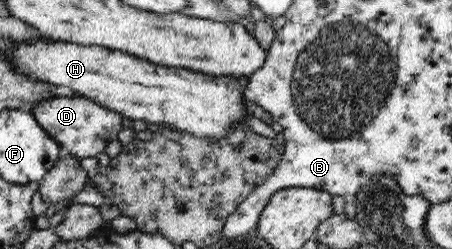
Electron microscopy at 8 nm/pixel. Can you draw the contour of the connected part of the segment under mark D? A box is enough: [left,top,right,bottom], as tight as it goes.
[26,95,127,158]

